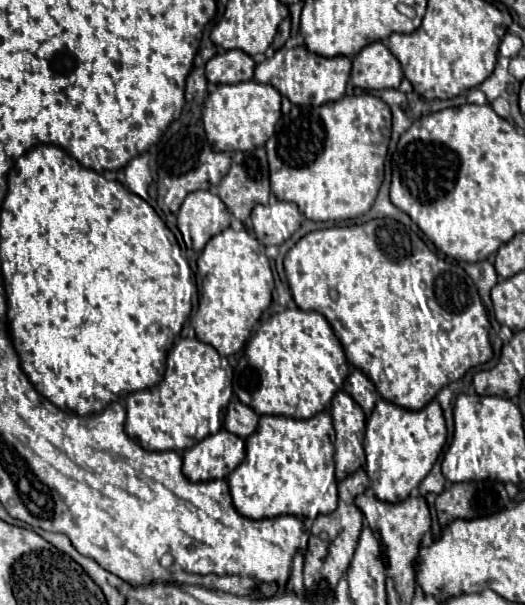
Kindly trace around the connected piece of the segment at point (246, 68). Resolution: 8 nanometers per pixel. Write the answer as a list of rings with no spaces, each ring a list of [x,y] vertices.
[[[227,50],[223,54],[215,54],[207,66],[205,76],[215,84],[237,84],[253,78],[255,62],[243,50]]]

